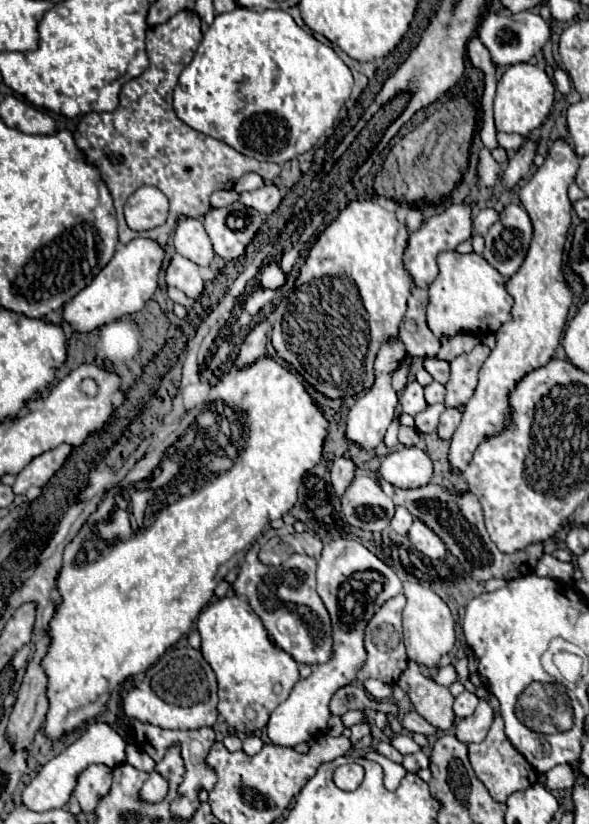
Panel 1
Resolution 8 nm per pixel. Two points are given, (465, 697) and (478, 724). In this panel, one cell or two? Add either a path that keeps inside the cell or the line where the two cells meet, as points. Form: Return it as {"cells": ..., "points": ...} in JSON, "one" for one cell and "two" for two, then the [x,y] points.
{"cells":"two","points":[[460,719],[467,718],[468,716],[474,714],[474,712],[477,710],[479,699]]}

